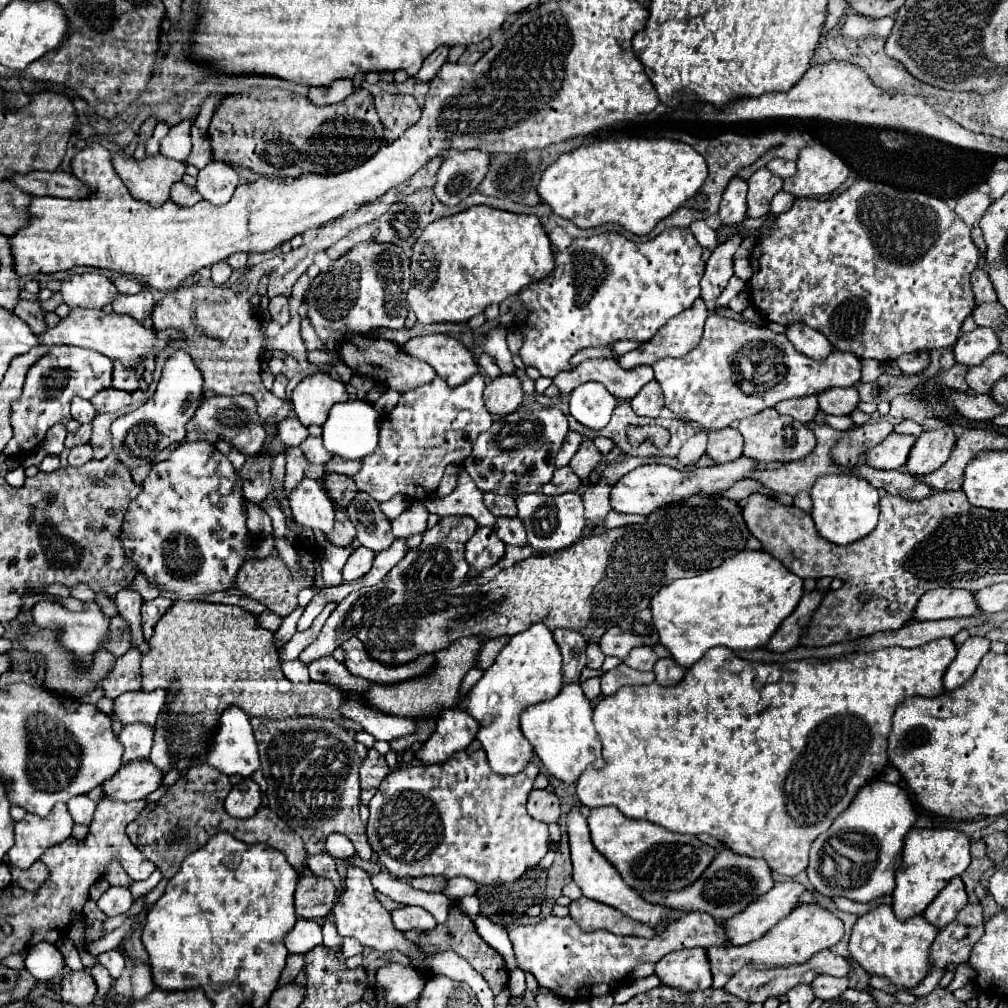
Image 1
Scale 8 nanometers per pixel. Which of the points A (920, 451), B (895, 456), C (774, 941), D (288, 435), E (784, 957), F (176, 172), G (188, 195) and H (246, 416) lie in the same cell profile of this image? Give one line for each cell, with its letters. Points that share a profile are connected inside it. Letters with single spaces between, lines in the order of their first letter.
A
B
C E
D
F
G
H

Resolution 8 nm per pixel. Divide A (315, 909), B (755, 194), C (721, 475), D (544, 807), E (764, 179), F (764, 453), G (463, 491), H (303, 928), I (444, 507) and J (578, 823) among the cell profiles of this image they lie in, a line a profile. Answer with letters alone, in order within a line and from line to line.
A
B E
C
D
F
G I
H
J

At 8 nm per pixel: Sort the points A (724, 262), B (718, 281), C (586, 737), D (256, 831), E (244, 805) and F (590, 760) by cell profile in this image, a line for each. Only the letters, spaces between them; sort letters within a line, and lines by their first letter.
A B
C F
D
E

